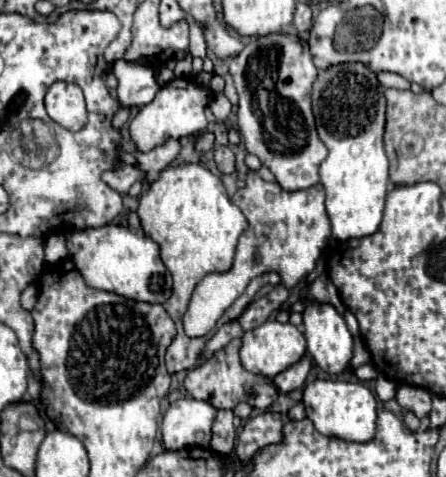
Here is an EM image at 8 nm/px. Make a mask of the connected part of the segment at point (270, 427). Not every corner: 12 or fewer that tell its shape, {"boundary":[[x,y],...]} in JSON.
{"boundary":[[263,413],[249,419],[237,445],[237,459],[251,461],[279,443],[287,417]]}

